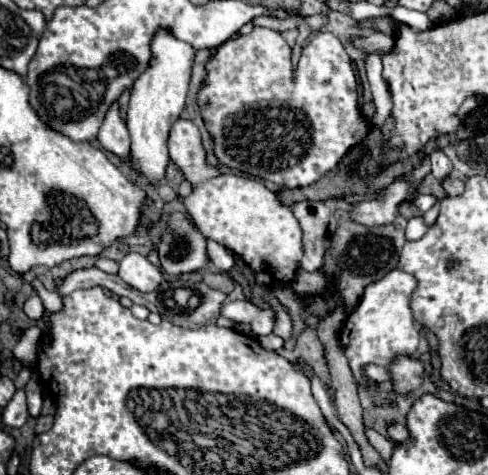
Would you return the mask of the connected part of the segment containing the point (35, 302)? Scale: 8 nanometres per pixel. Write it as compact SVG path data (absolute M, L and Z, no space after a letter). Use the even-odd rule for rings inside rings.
M33 290L33 294L31 294L31 298L25 302L25 314L31 318L31 320L35 320L35 322L39 322L39 320L43 320L45 318L45 308L43 308L43 302L41 302L41 298L39 298L39 294Z

